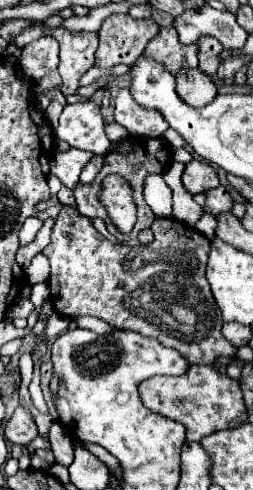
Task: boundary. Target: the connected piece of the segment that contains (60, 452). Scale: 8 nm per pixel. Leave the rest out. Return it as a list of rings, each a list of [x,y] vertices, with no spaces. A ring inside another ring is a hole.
[[[60,422],[52,424],[48,438],[50,438],[52,454],[54,454],[56,462],[62,466],[70,466],[74,460],[74,446],[72,446],[72,438],[64,432],[64,426]]]

